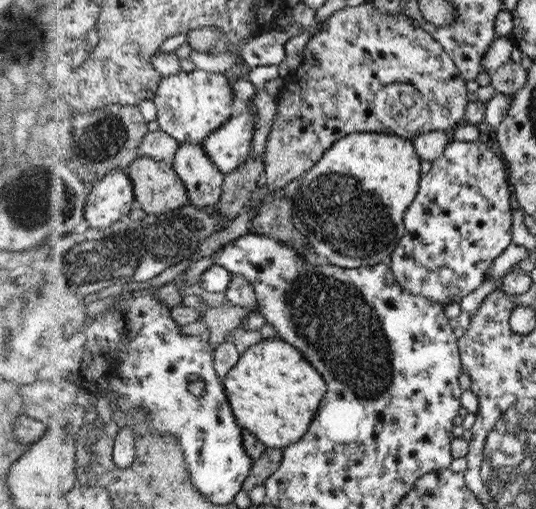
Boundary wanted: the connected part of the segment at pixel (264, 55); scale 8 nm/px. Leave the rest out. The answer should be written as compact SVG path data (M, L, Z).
M293 23L289 30L263 31L243 48L243 58L247 70L254 70L258 66L276 66L286 60L286 44L290 38L300 34L301 26Z

